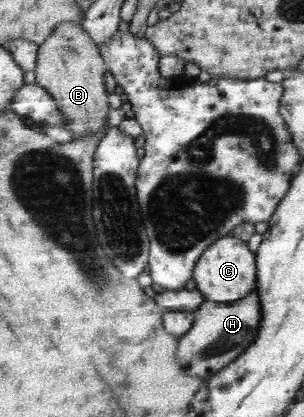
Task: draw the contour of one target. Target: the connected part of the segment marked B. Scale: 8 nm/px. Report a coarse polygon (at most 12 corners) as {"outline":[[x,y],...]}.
{"outline":[[79,23],[37,46],[35,84],[73,139],[108,115],[104,67]]}

